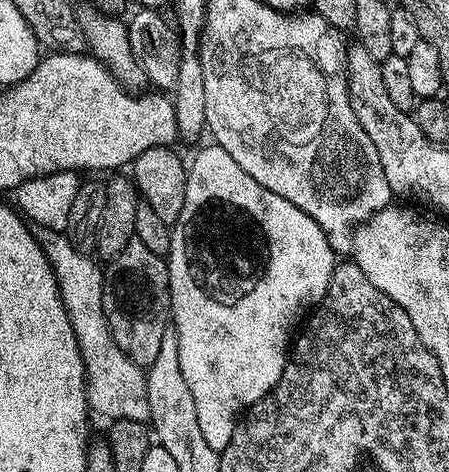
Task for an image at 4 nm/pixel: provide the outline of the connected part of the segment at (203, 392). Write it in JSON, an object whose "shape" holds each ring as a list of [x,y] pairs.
{"shape":[[[208,144],[204,150],[197,151],[195,159],[187,166],[185,208],[181,208],[181,216],[177,216],[174,226],[170,227],[170,232],[171,247],[165,256],[165,261],[171,290],[170,321],[177,332],[177,346],[181,352],[181,372],[185,376],[185,384],[189,384],[193,404],[197,404],[197,421],[205,436],[205,444],[209,444],[209,448],[222,452],[229,444],[229,440],[233,440],[235,423],[239,421],[244,411],[254,402],[263,399],[275,387],[277,380],[281,380],[281,372],[287,367],[289,361],[289,347],[292,345],[293,335],[300,323],[327,295],[329,280],[337,265],[337,255],[335,249],[329,244],[325,232],[321,232],[321,224],[317,224],[313,216],[301,212],[297,204],[289,204],[289,200],[277,196],[277,192],[269,192],[269,188],[257,184],[257,180],[253,180],[253,176],[249,176],[249,172],[245,172],[245,168],[241,168],[241,164],[237,164],[237,160],[233,160],[233,156],[225,152],[225,148],[214,144]]]}

